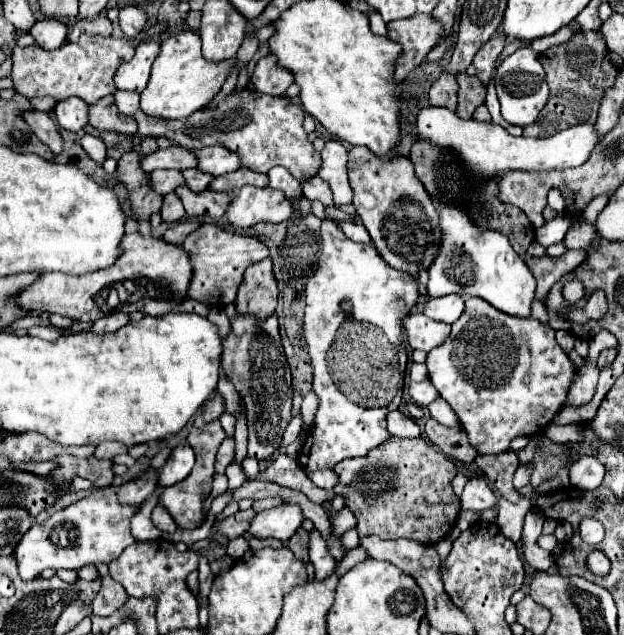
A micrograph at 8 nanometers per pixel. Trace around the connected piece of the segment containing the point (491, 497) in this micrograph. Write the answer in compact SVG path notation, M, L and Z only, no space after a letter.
M472 477L462 495L460 495L460 507L462 511L474 511L474 513L482 513L486 509L492 509L496 507L498 503L498 497L496 493L490 489L490 485L480 479L480 477Z

